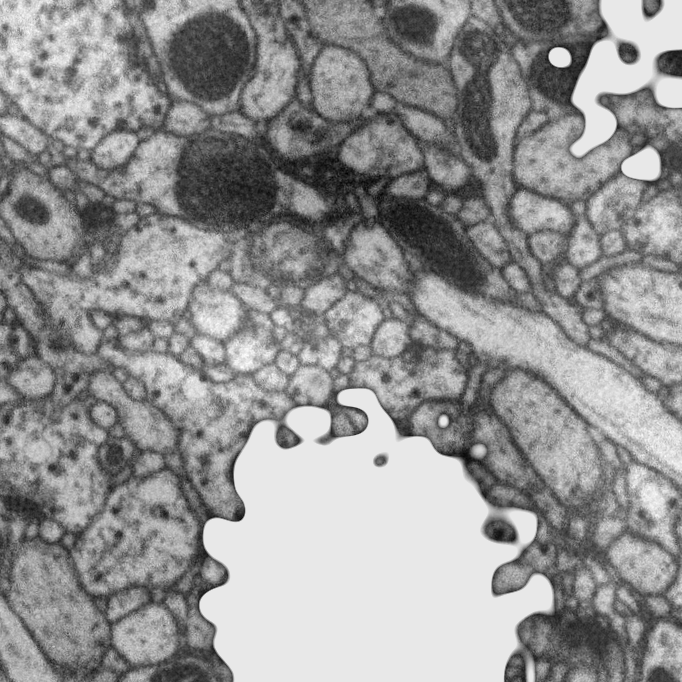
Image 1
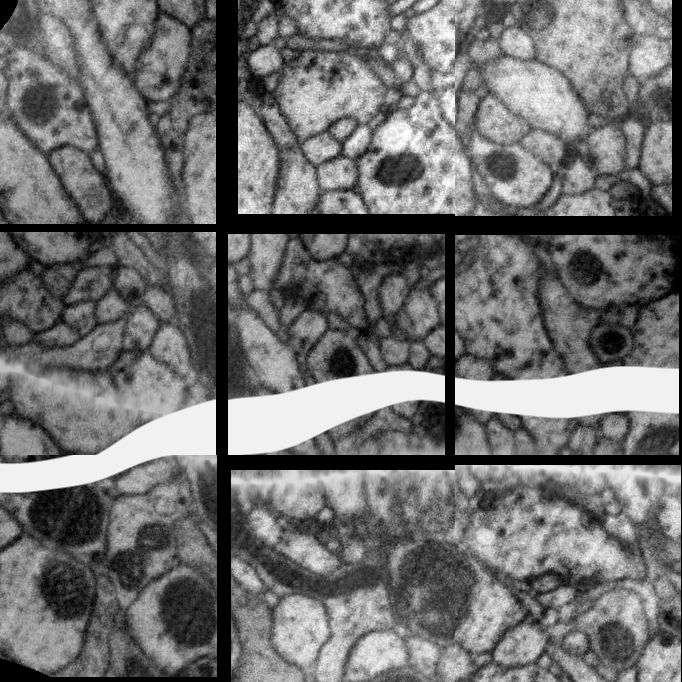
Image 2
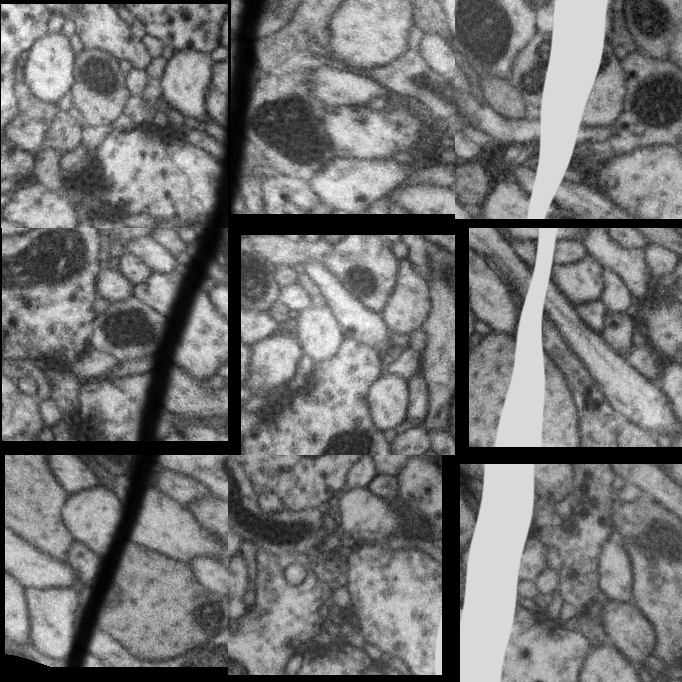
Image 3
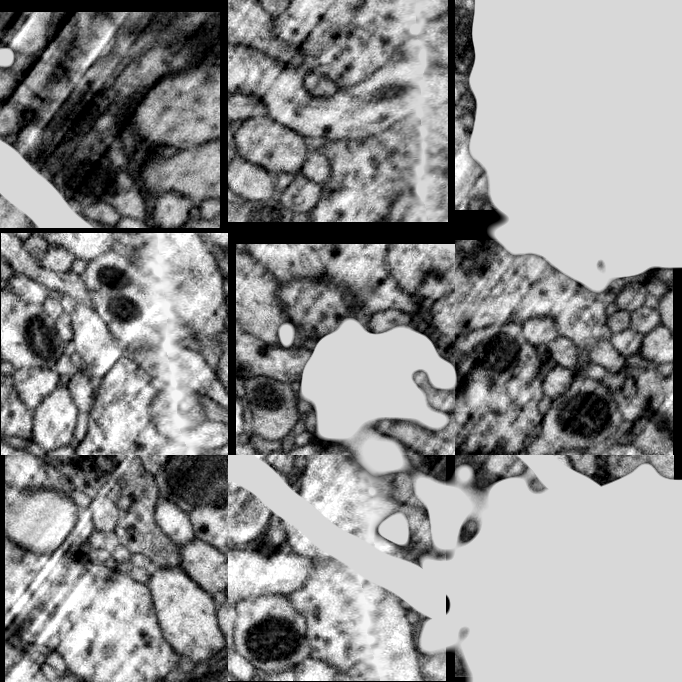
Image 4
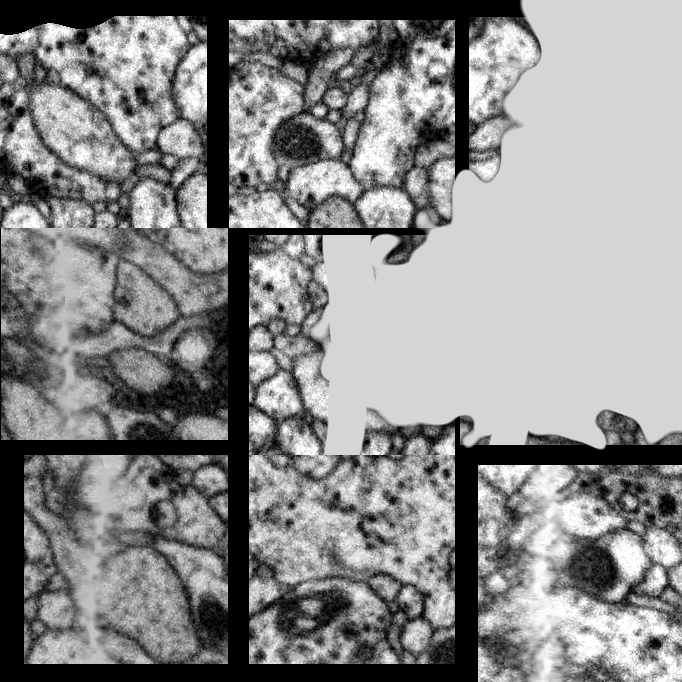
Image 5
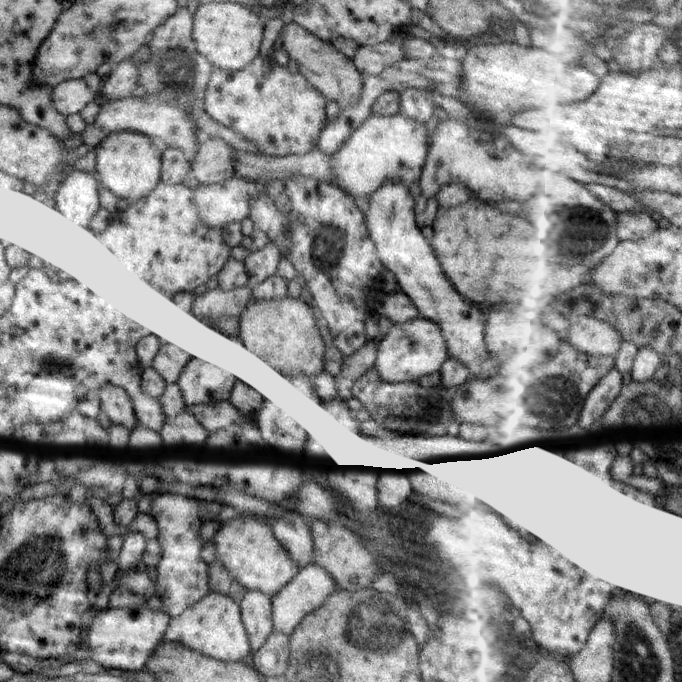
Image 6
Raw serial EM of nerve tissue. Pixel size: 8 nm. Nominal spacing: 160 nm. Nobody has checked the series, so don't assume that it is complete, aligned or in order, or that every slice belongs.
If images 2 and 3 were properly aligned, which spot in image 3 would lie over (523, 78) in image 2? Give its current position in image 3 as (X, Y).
(210, 550)

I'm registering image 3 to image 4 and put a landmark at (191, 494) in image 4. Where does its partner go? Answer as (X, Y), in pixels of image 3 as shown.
(641, 563)

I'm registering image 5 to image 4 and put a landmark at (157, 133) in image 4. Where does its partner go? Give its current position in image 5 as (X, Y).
(218, 404)

